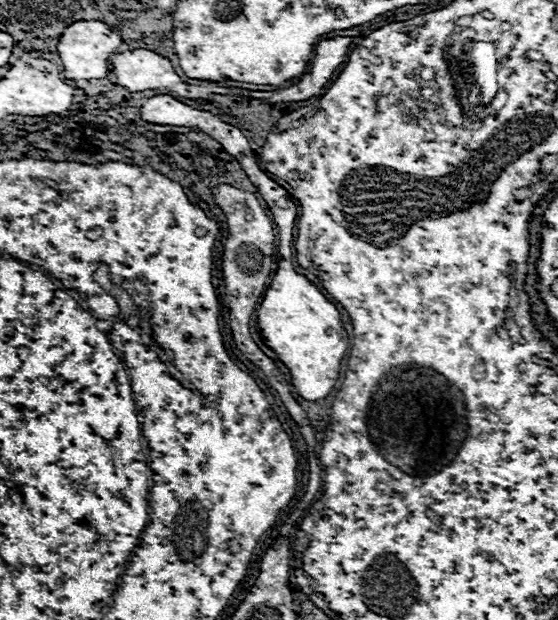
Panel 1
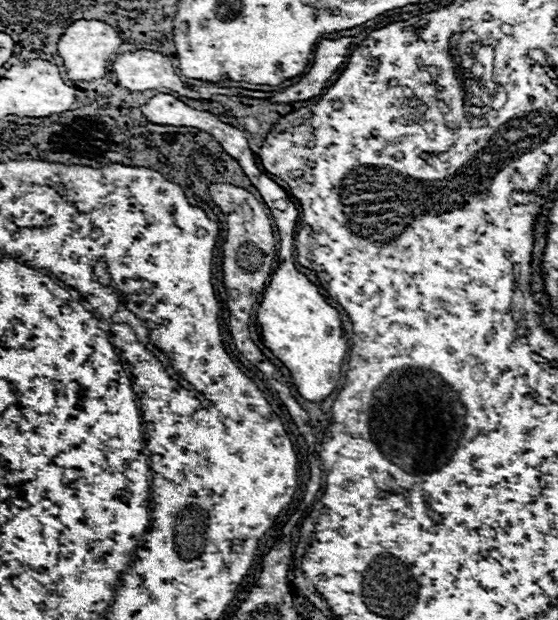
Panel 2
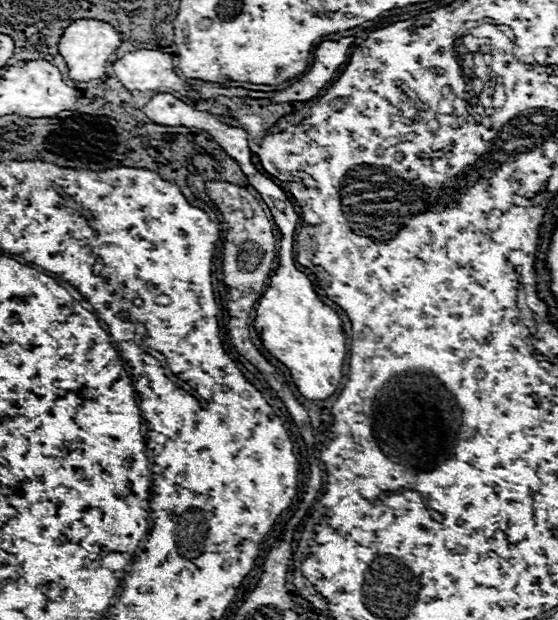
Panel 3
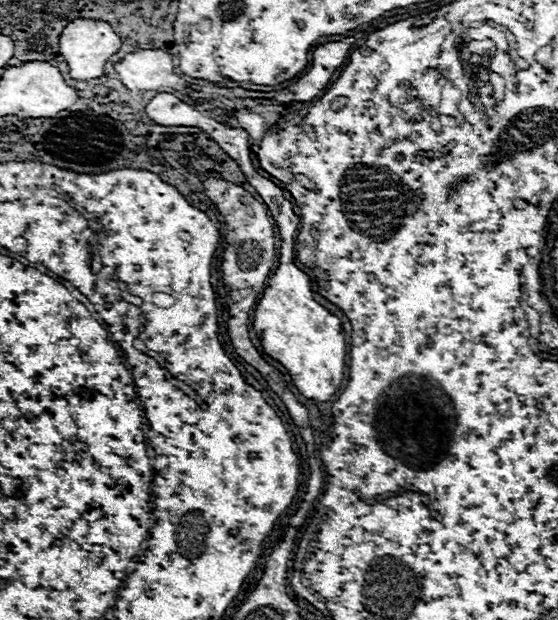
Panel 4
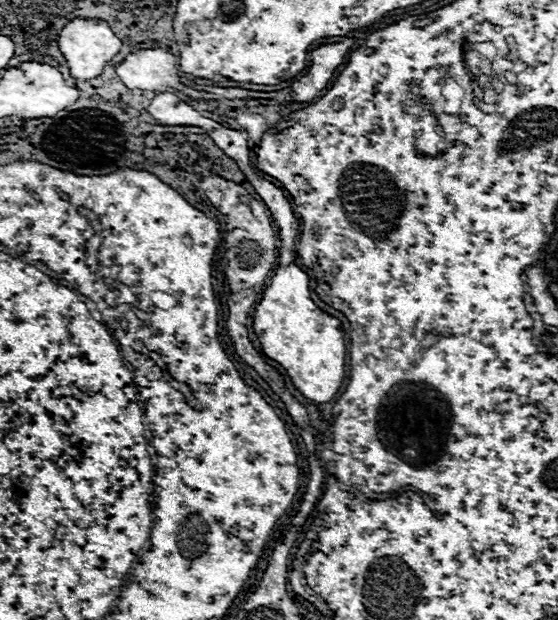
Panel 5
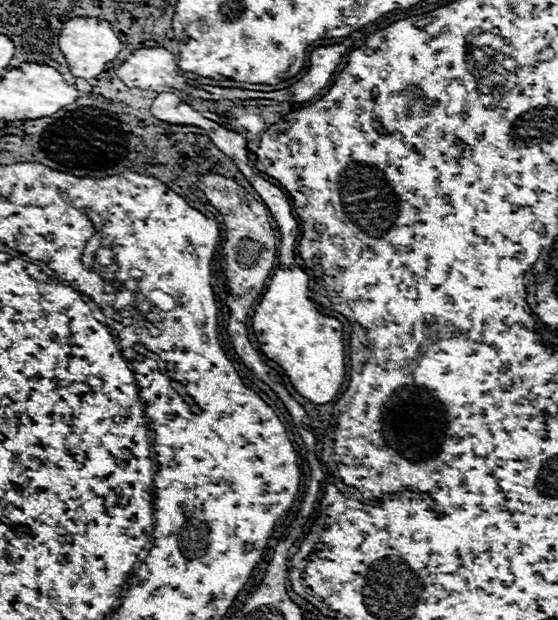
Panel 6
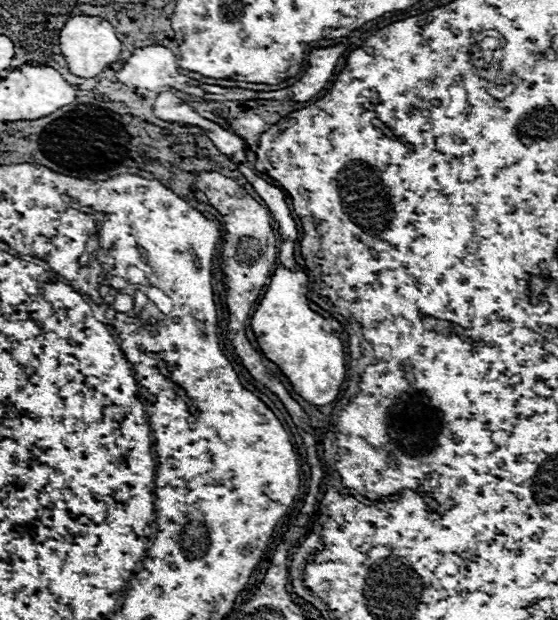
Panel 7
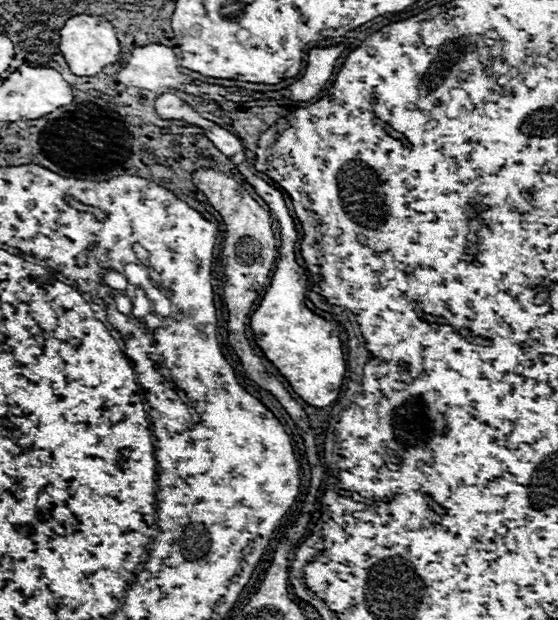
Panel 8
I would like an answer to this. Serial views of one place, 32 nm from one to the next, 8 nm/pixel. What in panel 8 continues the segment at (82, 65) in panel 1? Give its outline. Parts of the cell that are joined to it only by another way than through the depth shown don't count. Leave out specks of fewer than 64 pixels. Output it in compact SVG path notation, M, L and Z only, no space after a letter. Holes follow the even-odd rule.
M72 16L60 30L60 52L76 76L96 76L104 66L114 64L120 56L120 42L114 26L102 16Z

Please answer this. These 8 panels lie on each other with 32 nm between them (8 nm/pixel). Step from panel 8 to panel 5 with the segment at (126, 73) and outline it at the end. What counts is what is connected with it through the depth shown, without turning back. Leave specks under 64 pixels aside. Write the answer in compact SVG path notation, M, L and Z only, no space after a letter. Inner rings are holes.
M160 48L138 50L128 54L124 62L116 66L116 74L130 90L160 92L162 86L170 86L170 82L176 80L174 56Z

